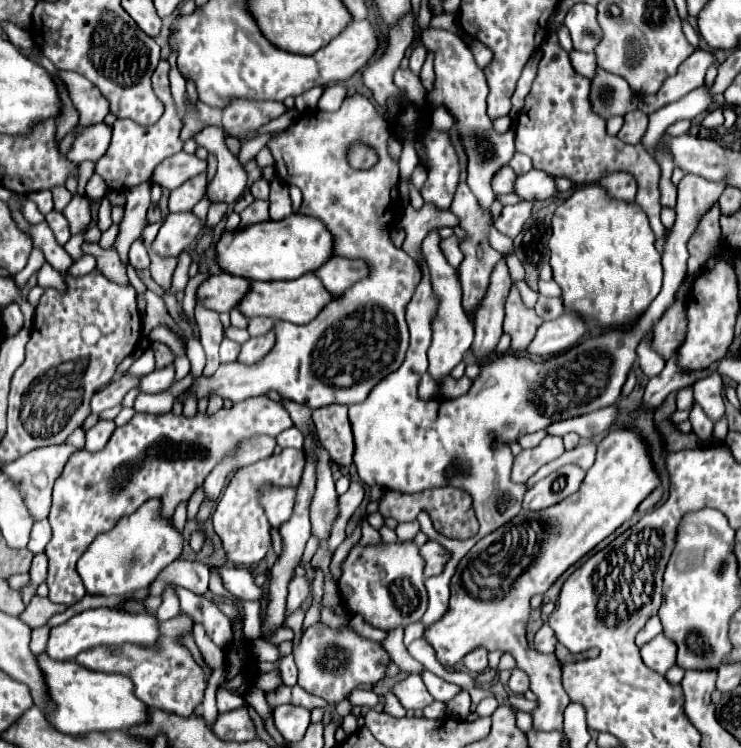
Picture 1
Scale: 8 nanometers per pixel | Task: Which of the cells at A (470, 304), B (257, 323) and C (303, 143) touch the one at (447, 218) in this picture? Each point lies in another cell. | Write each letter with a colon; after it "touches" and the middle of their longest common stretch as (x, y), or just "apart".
A: touches (455, 215)
B: apart
C: touches (409, 254)

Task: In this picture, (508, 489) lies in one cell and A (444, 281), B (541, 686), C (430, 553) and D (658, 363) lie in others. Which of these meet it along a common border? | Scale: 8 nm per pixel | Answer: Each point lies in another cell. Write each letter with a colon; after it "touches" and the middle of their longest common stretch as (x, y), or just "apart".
A: touches (437, 307)
B: touches (457, 565)
C: touches (449, 559)
D: touches (637, 347)

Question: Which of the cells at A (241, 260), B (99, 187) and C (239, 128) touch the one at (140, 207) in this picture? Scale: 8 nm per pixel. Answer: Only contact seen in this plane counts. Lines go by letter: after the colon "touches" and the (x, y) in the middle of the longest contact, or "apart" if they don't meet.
A: apart
B: apart
C: apart

